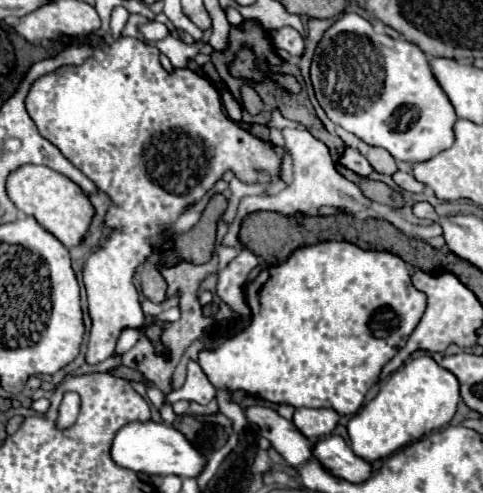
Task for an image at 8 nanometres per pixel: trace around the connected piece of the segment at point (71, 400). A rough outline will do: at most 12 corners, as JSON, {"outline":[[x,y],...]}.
{"outline":[[65,393],[57,429],[67,429],[79,413],[79,395]]}

